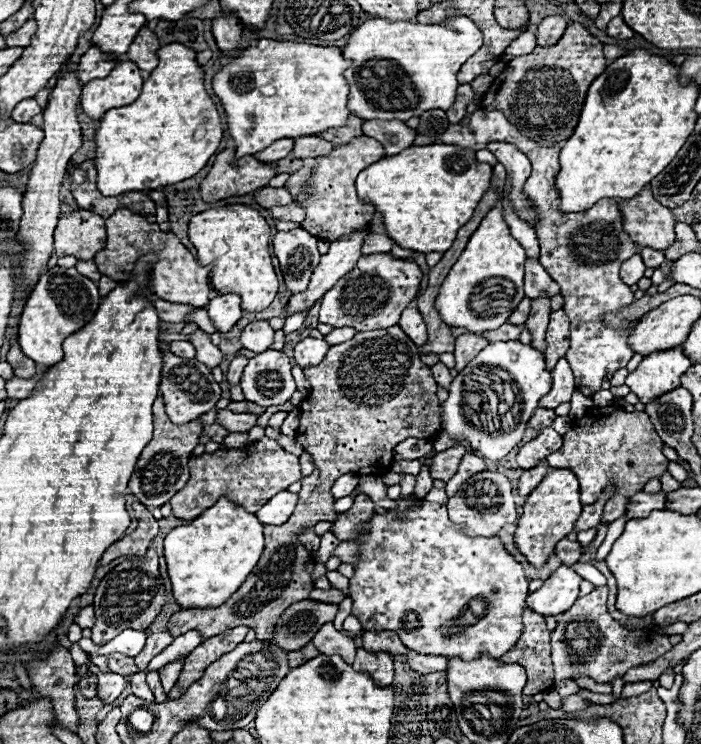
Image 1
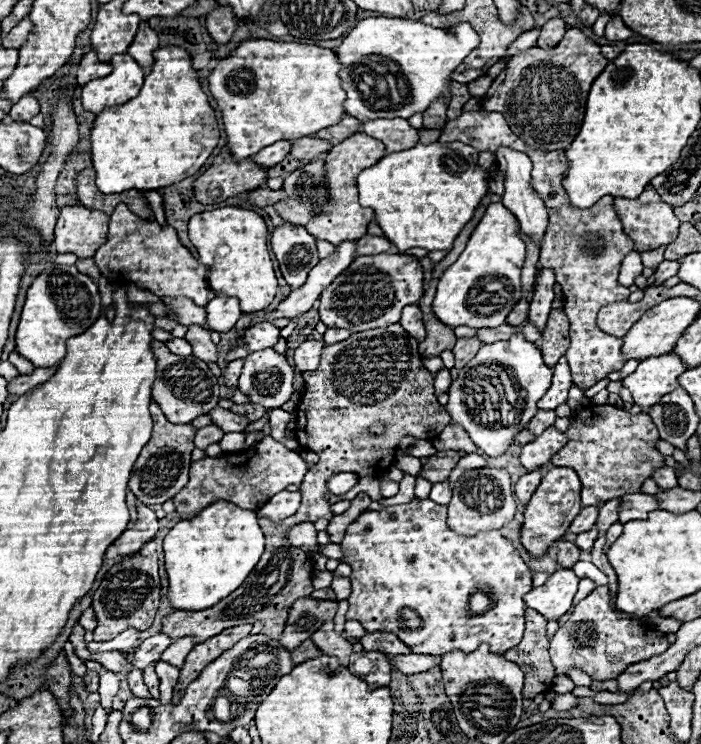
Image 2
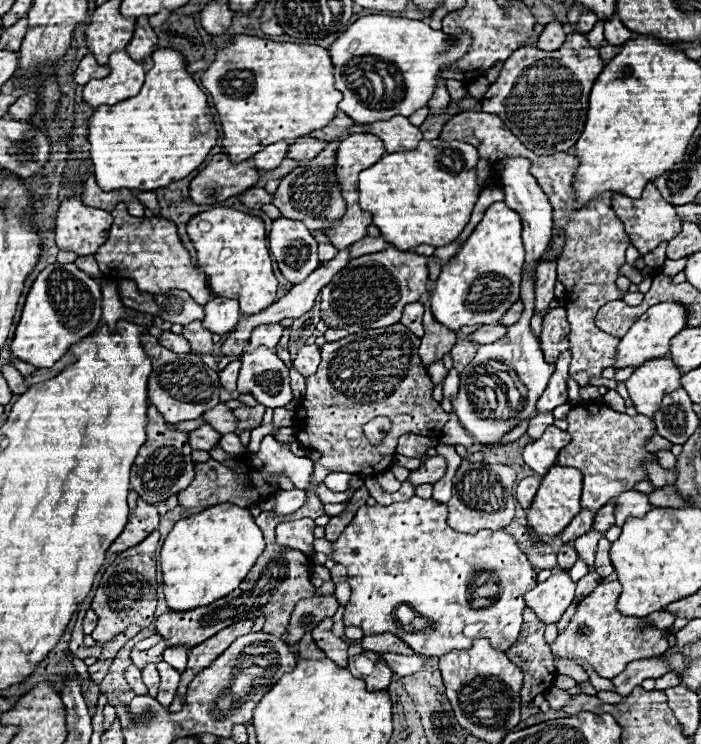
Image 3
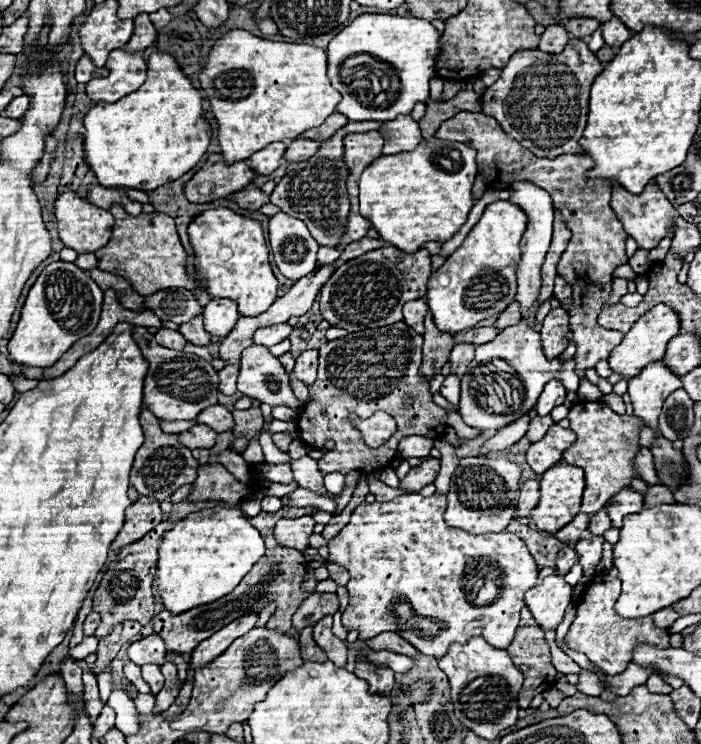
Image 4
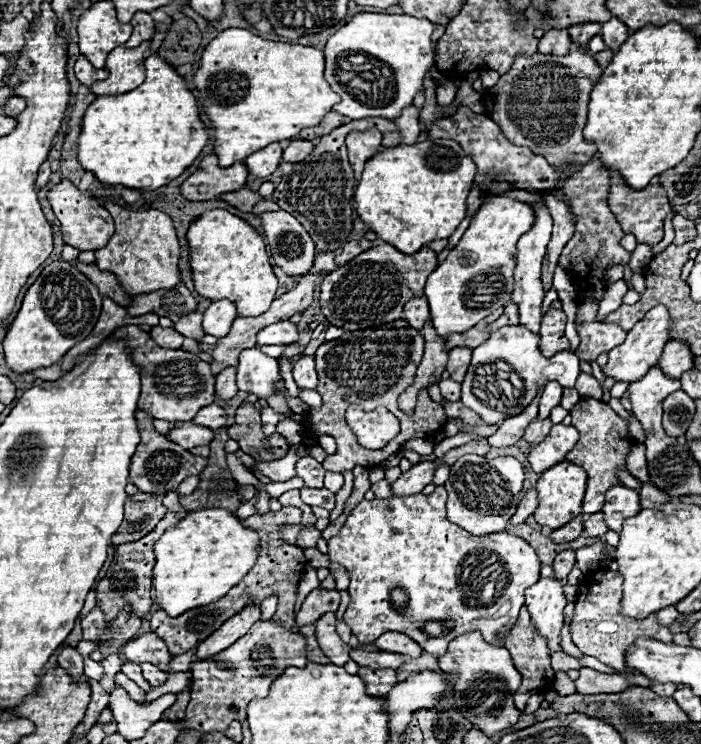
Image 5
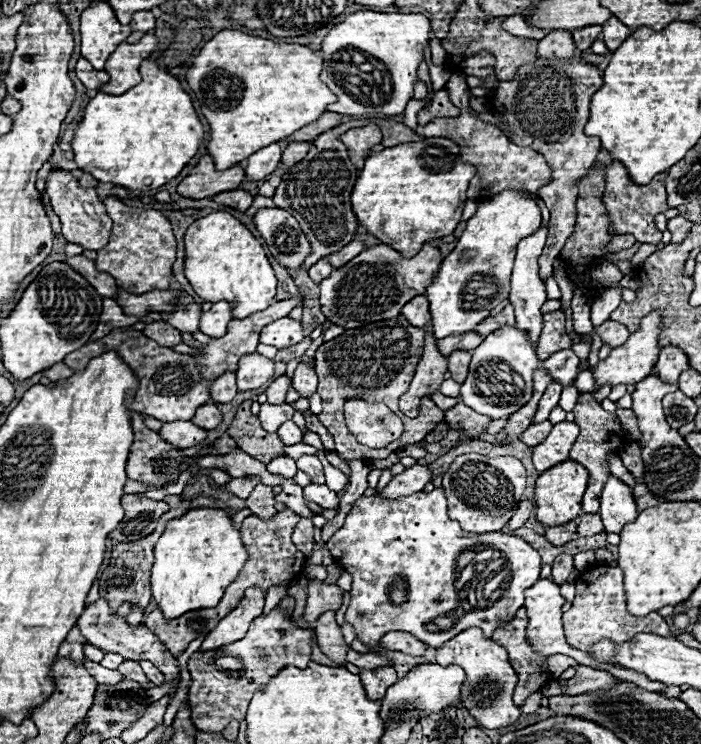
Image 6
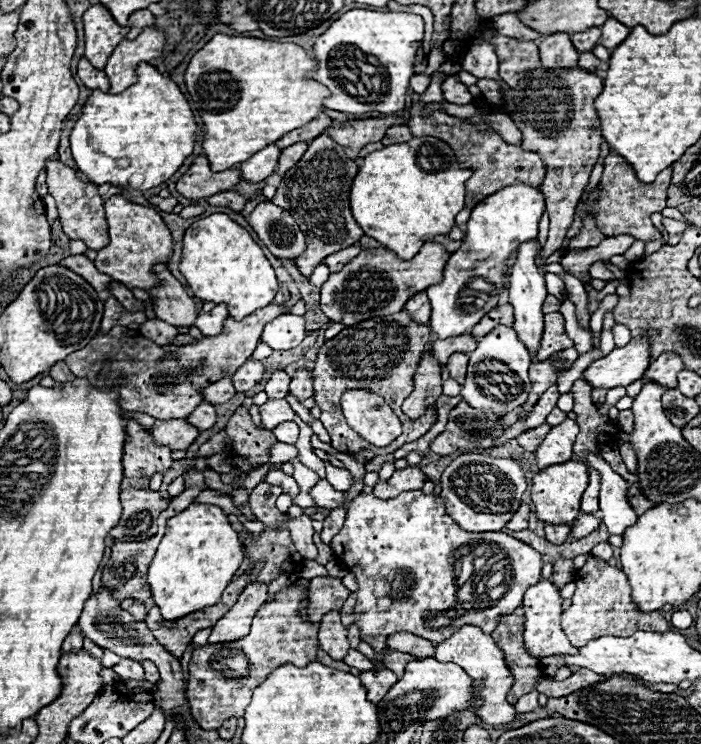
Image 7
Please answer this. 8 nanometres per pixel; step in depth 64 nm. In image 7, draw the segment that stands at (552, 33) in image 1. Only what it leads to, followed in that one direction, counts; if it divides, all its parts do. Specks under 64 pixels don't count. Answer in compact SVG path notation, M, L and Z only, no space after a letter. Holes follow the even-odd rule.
M550 34L540 42L540 62L542 66L576 66L578 50L570 42L570 34Z

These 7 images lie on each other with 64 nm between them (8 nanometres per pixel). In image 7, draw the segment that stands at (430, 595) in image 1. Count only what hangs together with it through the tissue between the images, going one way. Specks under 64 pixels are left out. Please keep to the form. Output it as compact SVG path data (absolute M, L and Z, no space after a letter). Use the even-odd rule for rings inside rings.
M406 492L400 494L394 500L380 500L374 498L374 494L360 494L348 504L348 514L342 530L332 538L330 548L334 550L334 556L342 560L348 566L348 572L352 572L358 580L358 598L354 604L354 616L356 626L360 628L360 638L368 642L376 652L388 650L386 646L386 634L394 634L398 630L406 630L412 634L418 634L434 644L450 638L460 626L474 624L480 626L486 634L490 634L498 622L500 616L512 614L516 608L522 606L524 592L540 582L540 568L542 568L542 556L528 544L504 534L504 532L464 532L458 528L458 524L446 516L444 498L436 494L422 494L418 492ZM464 560L476 560L478 566L462 566ZM398 574L410 574L412 578L412 594L408 600L394 600L390 596L390 586ZM490 578L496 580L510 580L510 586L506 586L506 592L502 592L500 598L490 598ZM436 616L448 616L452 618L450 626L442 628L430 628L430 620Z

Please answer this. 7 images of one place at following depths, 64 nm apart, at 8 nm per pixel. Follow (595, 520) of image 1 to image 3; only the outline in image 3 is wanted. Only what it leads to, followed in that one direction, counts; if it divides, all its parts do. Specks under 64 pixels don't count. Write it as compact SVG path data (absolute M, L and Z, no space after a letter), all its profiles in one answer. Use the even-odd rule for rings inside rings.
M582 510L582 512L570 522L570 526L566 526L566 530L560 534L560 538L562 538L564 542L572 542L572 540L576 540L578 536L590 532L590 530L592 530L592 522L594 522L594 516L596 516L596 512L592 512L592 510Z

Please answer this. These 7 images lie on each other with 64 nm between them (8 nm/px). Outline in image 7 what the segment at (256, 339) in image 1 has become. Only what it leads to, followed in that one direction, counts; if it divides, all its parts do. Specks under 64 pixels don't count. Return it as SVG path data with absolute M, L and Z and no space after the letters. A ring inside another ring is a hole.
M282 314L264 326L262 342L266 342L274 350L292 350L306 336L304 318L294 314Z

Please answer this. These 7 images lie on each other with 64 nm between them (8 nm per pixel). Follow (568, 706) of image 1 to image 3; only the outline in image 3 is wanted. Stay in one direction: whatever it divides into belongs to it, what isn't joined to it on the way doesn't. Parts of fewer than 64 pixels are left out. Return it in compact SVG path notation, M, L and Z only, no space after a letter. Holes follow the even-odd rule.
M552 686L552 688L546 692L546 700L550 702L550 708L562 710L562 706L566 706L566 704L570 702L570 694L564 692L564 690L558 690L556 686Z

